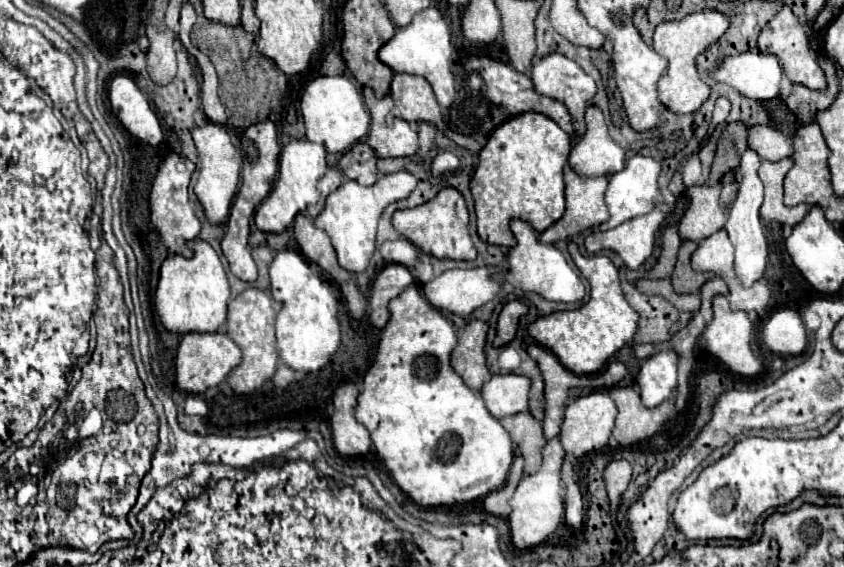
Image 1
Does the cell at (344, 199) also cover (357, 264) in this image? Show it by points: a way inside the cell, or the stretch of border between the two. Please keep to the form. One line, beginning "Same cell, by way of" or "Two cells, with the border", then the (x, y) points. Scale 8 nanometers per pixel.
Same cell, by way of (354, 230)

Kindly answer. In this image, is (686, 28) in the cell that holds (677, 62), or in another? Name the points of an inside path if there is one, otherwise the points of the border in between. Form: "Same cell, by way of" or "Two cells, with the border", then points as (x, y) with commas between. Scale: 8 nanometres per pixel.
Same cell, by way of (686, 47)

